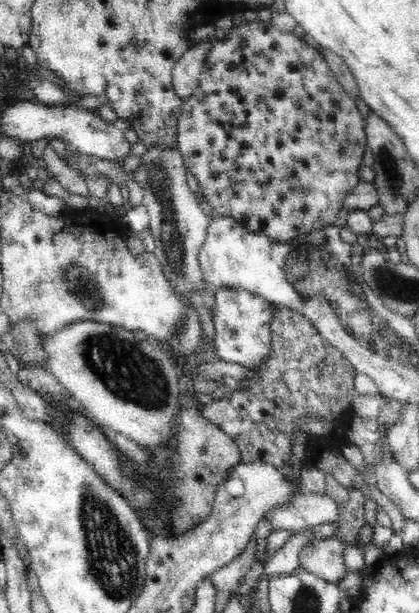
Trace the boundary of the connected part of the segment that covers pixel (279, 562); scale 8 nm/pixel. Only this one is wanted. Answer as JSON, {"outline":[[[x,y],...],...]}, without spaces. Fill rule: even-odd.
{"outline":[[[305,529],[291,535],[287,542],[271,556],[272,559],[264,564],[263,572],[267,573],[269,581],[275,575],[285,575],[292,568],[299,567],[298,553],[302,550],[302,546],[312,539],[311,529]]]}

